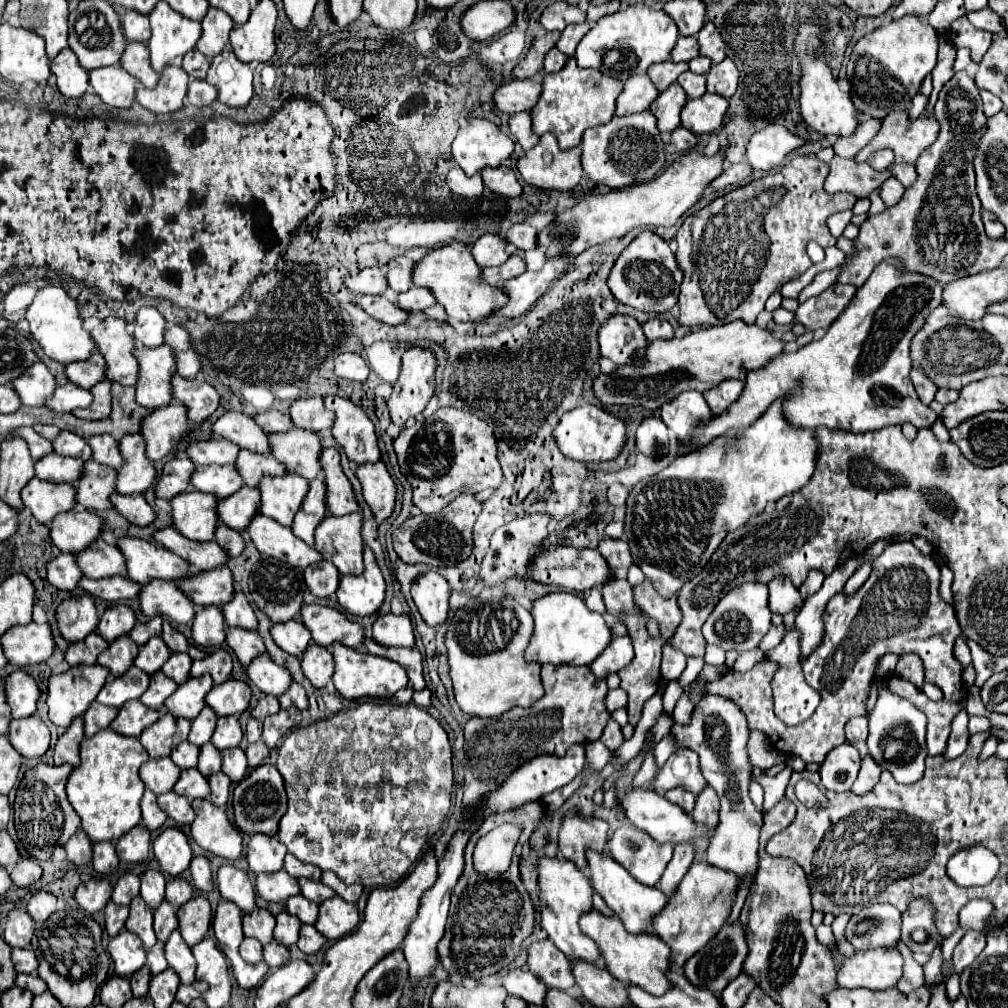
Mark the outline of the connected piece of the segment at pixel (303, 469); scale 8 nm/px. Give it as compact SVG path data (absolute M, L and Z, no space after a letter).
M293 426L287 432L269 434L269 442L271 442L271 454L285 468L297 472L307 480L321 476L321 464L319 464L321 442L315 432Z

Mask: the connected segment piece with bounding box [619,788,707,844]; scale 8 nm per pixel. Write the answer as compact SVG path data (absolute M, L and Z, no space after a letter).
M631 788L631 790L627 790L625 796L621 796L619 806L623 808L623 812L631 820L631 824L635 824L639 830L647 832L657 842L679 844L679 842L691 842L695 836L707 834L705 824L695 824L693 818L689 814L685 814L679 806L675 806L665 796L661 796L661 794L657 794L655 790L649 790L649 788Z

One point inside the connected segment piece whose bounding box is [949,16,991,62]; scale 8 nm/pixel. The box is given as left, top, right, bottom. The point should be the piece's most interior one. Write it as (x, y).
(963, 33)

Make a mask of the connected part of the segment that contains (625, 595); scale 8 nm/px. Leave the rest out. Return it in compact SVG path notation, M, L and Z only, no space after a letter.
M611 578L601 586L601 594L607 606L607 614L611 618L617 618L619 612L627 612L631 614L633 608L637 608L633 604L633 592L631 592L631 584L627 580L617 580Z

